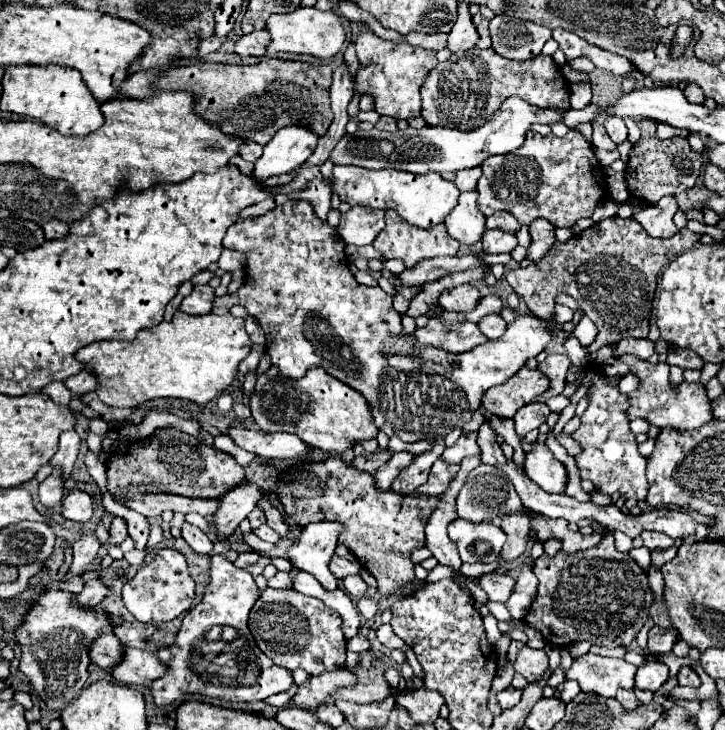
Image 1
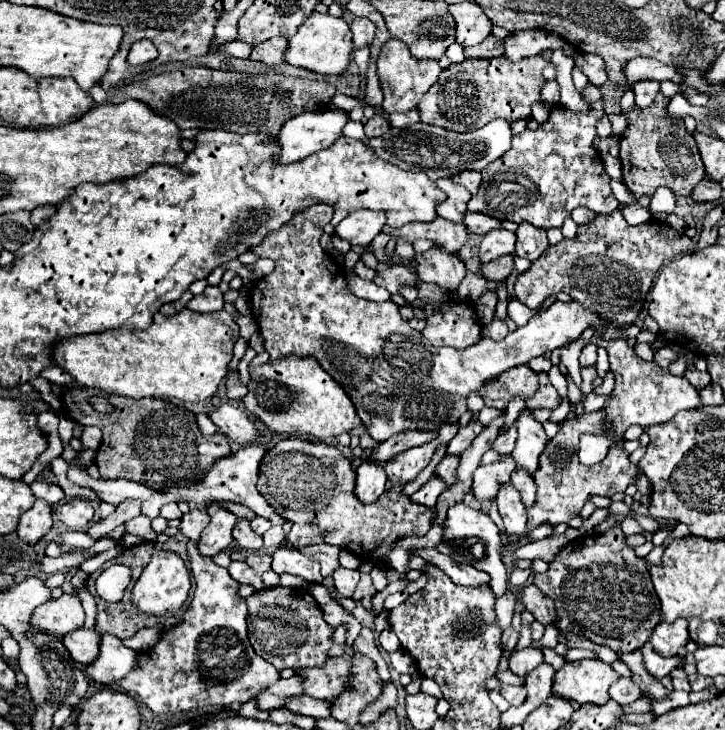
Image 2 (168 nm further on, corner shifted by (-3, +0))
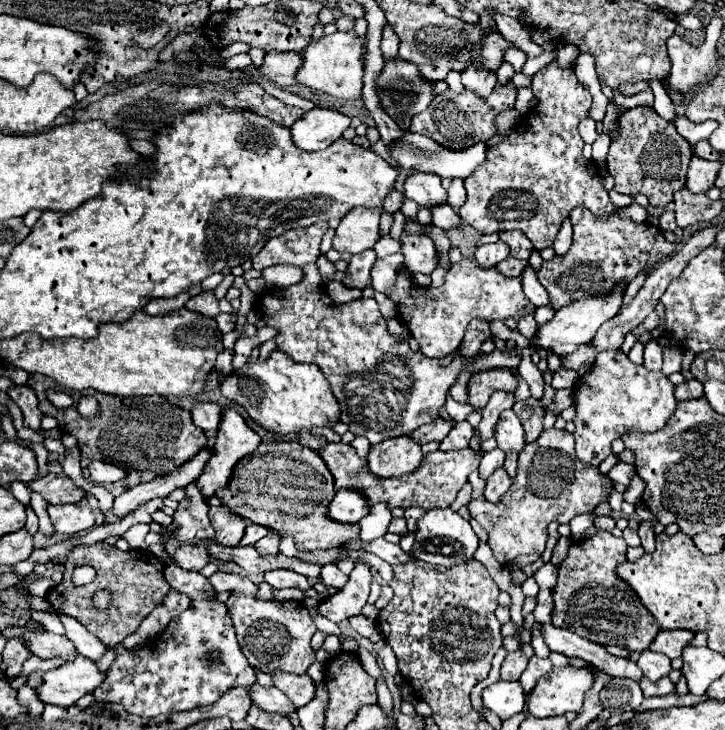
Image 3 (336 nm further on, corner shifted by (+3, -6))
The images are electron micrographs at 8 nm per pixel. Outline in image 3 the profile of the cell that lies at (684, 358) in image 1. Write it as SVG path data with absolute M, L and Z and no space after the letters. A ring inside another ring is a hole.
M651 340L645 344L645 362L643 366L647 370L661 370L661 346L657 340Z

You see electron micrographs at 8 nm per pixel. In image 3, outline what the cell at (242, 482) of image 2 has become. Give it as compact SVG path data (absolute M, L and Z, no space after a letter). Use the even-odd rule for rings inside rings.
M223 408L223 420L221 420L221 424L219 424L219 434L217 434L215 448L211 450L211 456L209 456L205 468L203 468L203 474L195 480L195 484L199 484L199 492L203 492L203 496L209 498L209 496L217 494L219 488L225 488L225 486L227 486L227 480L231 480L231 472L233 472L235 464L237 464L243 456L251 454L259 444L261 444L259 434L255 434L235 410Z

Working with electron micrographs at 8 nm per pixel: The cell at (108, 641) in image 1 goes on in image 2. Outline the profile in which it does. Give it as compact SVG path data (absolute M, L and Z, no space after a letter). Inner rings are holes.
M77 628L63 636L63 644L69 650L73 662L85 666L85 662L91 662L91 658L97 656L97 638L101 638L99 632Z

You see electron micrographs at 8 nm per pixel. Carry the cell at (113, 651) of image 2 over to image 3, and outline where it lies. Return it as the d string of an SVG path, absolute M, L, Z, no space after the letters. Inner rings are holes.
M79 654L75 660L69 660L63 666L45 672L43 686L37 688L37 696L45 704L67 708L81 696L93 692L105 680L105 676L105 672L99 672L97 662Z

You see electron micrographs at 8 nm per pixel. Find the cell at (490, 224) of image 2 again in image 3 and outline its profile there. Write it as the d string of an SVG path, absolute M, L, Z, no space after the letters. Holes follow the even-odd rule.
M449 204L431 208L433 214L433 226L441 228L441 230L451 230L451 228L461 228L461 218L457 212L453 212L453 208Z

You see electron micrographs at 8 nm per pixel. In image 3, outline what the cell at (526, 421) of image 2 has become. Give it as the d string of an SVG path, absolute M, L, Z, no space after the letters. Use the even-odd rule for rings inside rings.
M513 410L501 412L501 418L495 428L495 440L503 452L511 452L511 450L521 452L525 448L527 442L523 440L523 424Z

